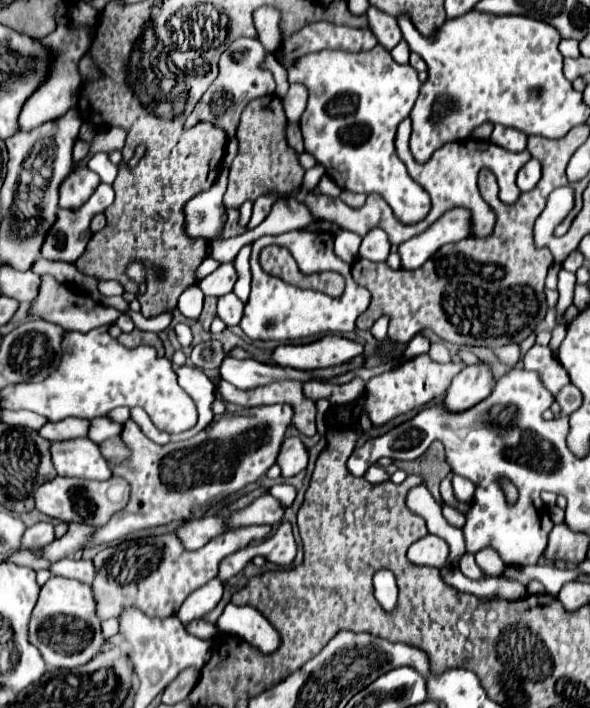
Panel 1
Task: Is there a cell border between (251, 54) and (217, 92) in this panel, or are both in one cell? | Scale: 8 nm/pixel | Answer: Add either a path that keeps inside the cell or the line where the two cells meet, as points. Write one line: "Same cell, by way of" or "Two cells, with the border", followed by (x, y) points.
Same cell, by way of (226, 79), (218, 87)

